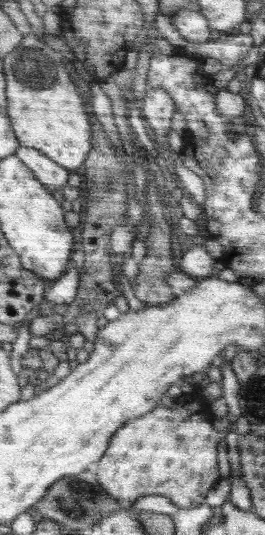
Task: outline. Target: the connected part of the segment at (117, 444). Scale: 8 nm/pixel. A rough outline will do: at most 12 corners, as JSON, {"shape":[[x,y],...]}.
{"shape":[[200,388],[129,420],[98,461],[116,501],[204,504],[221,438]]}

